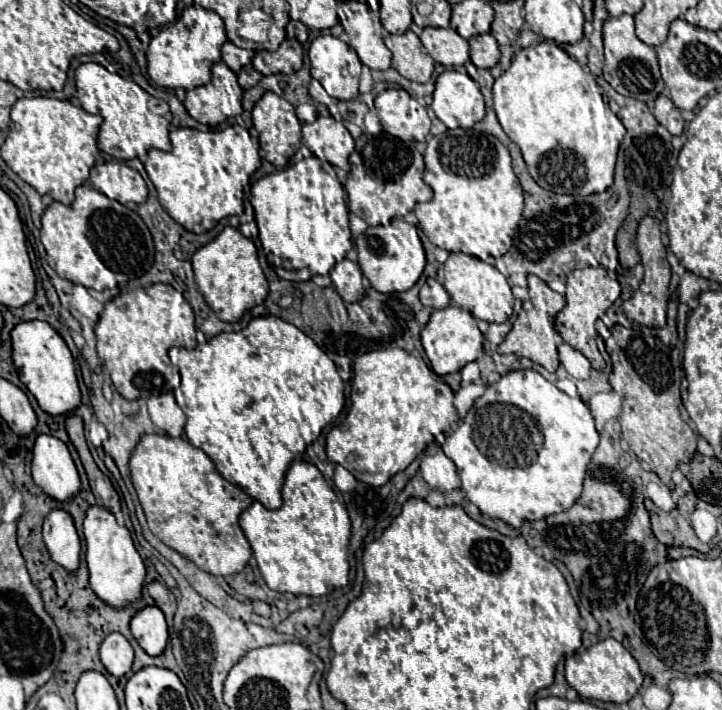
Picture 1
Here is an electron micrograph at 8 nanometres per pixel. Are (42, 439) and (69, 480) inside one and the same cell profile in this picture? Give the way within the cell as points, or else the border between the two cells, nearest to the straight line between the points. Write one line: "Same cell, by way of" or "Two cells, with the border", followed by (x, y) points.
Same cell, by way of (52, 459)

